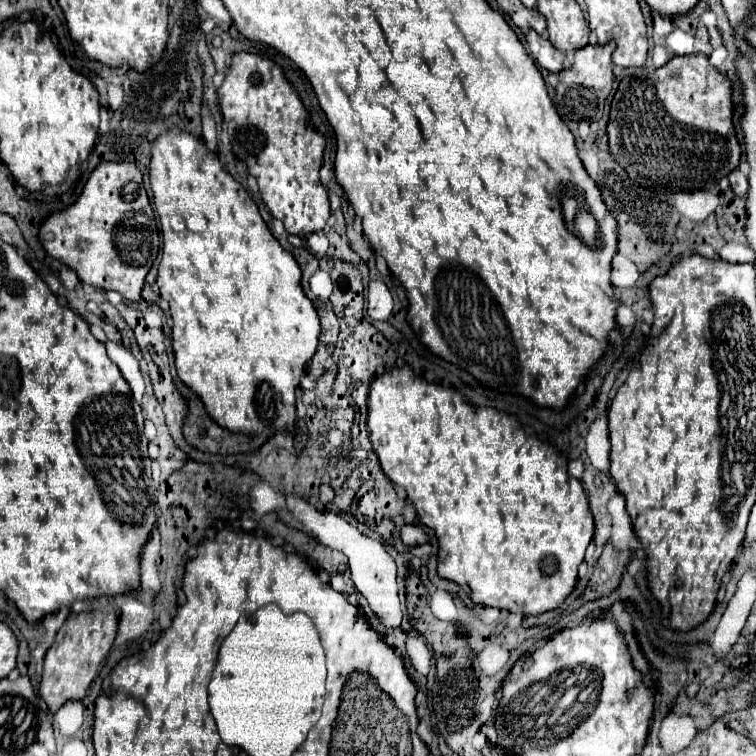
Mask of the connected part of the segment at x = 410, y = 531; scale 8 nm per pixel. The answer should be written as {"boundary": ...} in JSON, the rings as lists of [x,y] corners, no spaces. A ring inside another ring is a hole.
{"boundary":[[[407,524],[407,526],[401,528],[401,540],[403,540],[405,546],[415,548],[415,546],[427,544],[427,542],[429,542],[429,536],[423,532],[421,526],[417,526],[417,524]]]}

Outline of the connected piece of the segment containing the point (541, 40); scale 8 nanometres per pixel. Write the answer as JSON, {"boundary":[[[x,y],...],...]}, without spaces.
{"boundary":[[[529,30],[527,36],[525,36],[525,40],[527,40],[527,44],[529,44],[529,52],[531,52],[533,60],[535,60],[541,68],[545,68],[545,70],[549,70],[549,72],[559,72],[559,70],[565,70],[565,68],[571,66],[567,54],[561,52],[561,50],[557,50],[557,48],[547,40],[547,36],[537,34],[535,30]]]}

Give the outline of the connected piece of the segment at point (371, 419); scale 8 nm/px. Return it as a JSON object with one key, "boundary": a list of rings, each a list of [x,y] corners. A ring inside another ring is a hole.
{"boundary":[[[405,364],[401,368],[395,366],[389,372],[383,372],[381,376],[373,378],[373,382],[369,386],[369,396],[367,396],[367,408],[369,408],[367,426],[371,432],[371,444],[373,444],[373,450],[379,458],[383,472],[391,478],[393,484],[405,488],[407,498],[413,502],[421,522],[425,526],[429,526],[431,530],[435,530],[435,534],[437,534],[439,548],[441,548],[439,550],[439,566],[437,566],[439,576],[449,578],[449,580],[457,582],[459,586],[463,586],[463,590],[469,594],[469,598],[477,604],[483,604],[483,606],[507,608],[509,612],[517,612],[517,614],[525,614],[525,616],[541,614],[541,612],[547,612],[547,610],[561,606],[561,602],[571,594],[571,590],[577,582],[577,566],[583,562],[585,548],[589,546],[591,536],[593,536],[593,516],[589,510],[589,502],[587,502],[587,496],[585,496],[581,482],[567,474],[567,458],[563,458],[551,444],[539,440],[535,434],[533,434],[533,438],[529,438],[517,416],[505,414],[501,410],[487,408],[487,406],[475,408],[463,398],[463,394],[459,390],[445,388],[441,384],[427,382],[425,378],[415,376],[415,372],[409,364]],[[549,556],[555,558],[559,568],[555,574],[545,576],[541,570],[541,562]]]}

